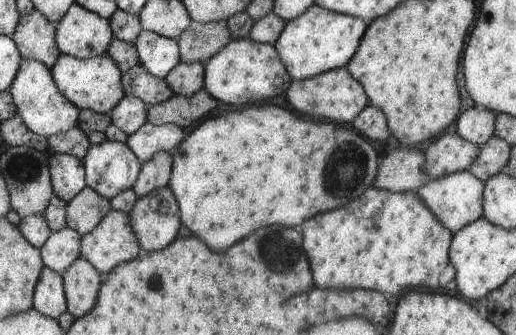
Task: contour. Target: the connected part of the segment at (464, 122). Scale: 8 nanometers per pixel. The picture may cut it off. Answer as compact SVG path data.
M475 105L460 114L455 130L460 137L479 146L494 136L495 123L496 113L481 105Z

